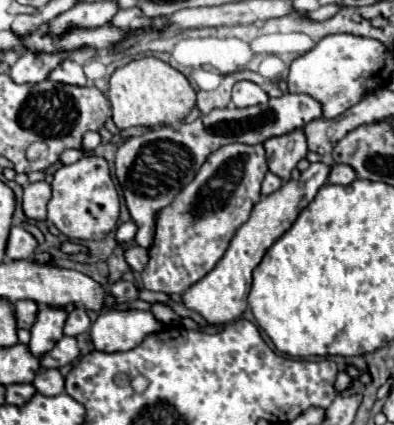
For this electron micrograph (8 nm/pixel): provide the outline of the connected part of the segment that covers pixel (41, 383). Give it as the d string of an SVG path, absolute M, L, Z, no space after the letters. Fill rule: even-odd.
M43 369L43 371L39 371L35 375L35 379L33 379L33 385L43 395L59 395L59 393L65 391L63 375L57 369Z

